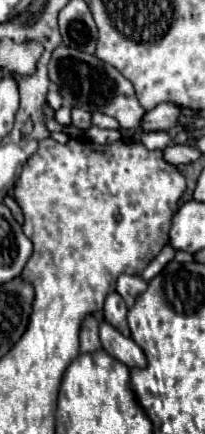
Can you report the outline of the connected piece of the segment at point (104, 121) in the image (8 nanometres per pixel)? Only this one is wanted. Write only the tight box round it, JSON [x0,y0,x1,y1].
[91,112,119,130]

